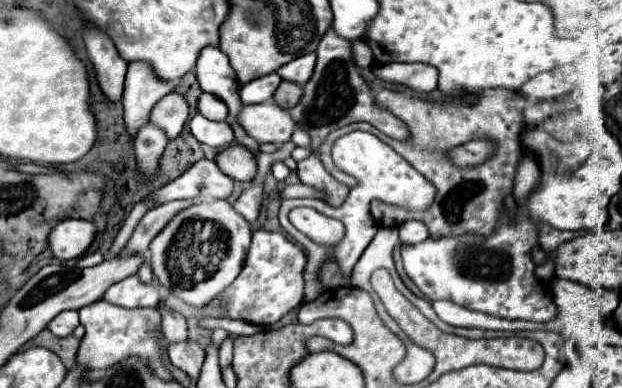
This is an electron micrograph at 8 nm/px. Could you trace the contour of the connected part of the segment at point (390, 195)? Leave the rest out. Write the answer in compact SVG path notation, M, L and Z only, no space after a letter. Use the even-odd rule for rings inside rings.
M353 131L340 136L332 146L332 158L338 169L358 180L358 184L350 190L346 204L342 204L340 208L330 208L322 200L302 198L302 200L284 200L280 206L280 226L308 252L308 264L304 268L304 298L306 300L316 300L320 296L320 292L324 290L324 284L318 276L322 270L322 264L332 260L338 264L342 276L350 276L354 264L358 262L358 258L362 256L366 246L372 242L372 238L376 236L376 222L370 216L370 202L372 200L380 200L384 204L412 208L412 210L422 212L424 208L430 208L430 202L436 196L436 188L430 180L426 180L422 174L418 174L418 171L412 168L399 154L396 154L390 146L386 146L384 142L380 142L374 134L369 132ZM296 206L310 206L310 208L318 210L320 214L342 220L342 224L346 226L346 236L344 236L342 244L338 244L338 248L324 248L324 246L312 244L312 240L308 236L304 236L302 232L298 232L292 226L292 222L288 220L290 210Z

